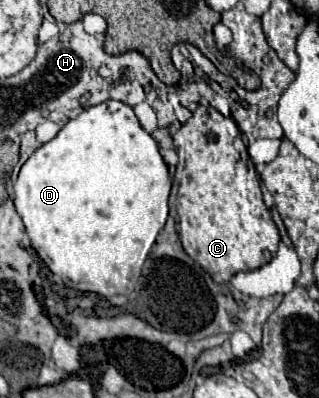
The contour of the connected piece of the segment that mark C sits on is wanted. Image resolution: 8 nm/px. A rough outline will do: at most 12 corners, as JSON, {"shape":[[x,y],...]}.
{"shape":[[208,102],[174,134],[180,240],[218,284],[280,234]]}

